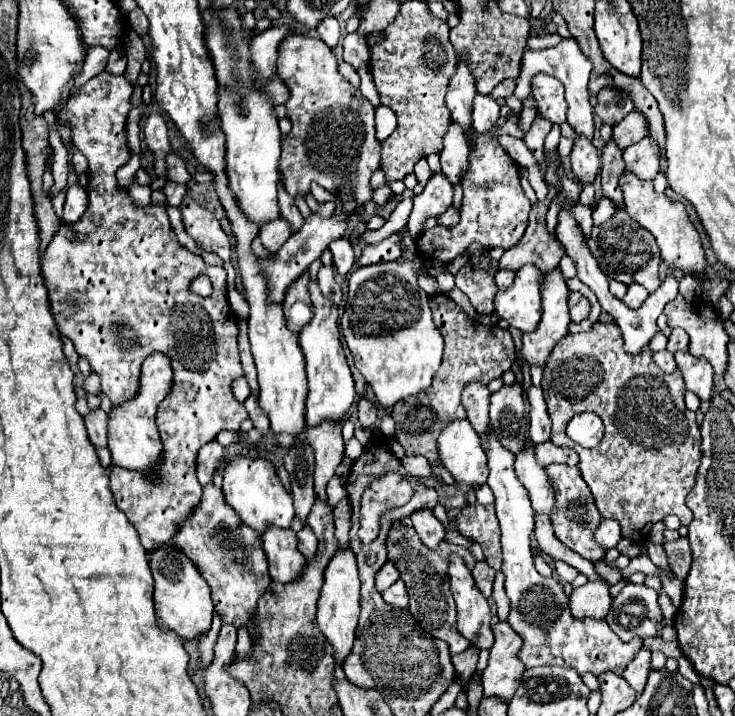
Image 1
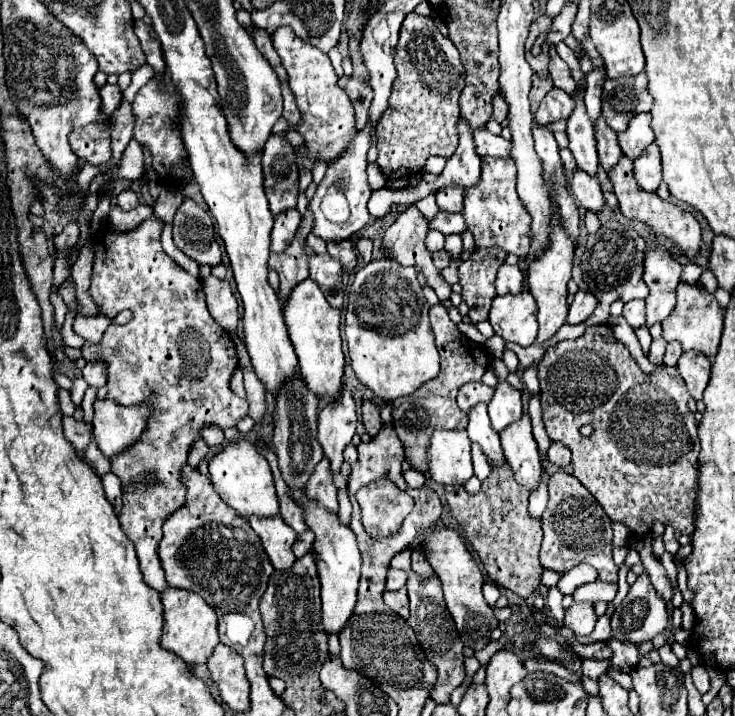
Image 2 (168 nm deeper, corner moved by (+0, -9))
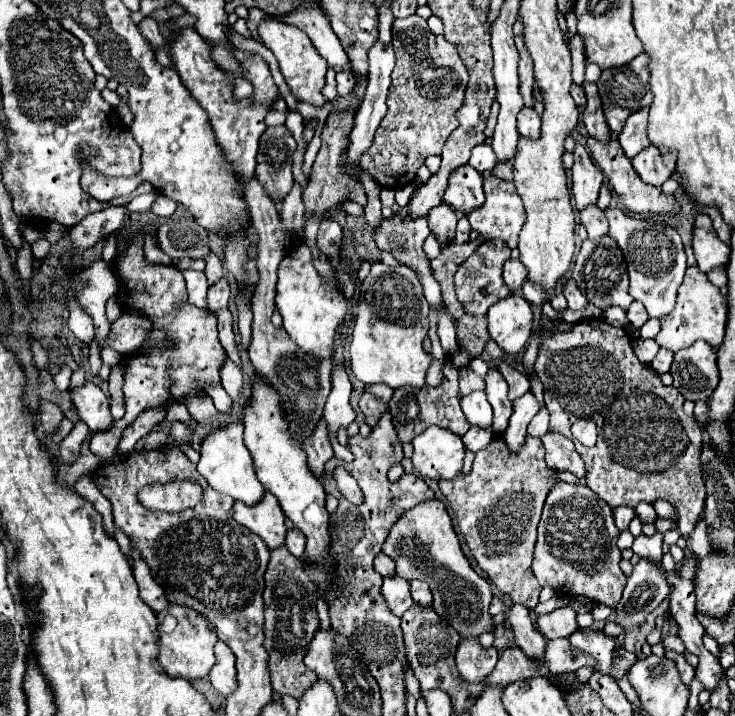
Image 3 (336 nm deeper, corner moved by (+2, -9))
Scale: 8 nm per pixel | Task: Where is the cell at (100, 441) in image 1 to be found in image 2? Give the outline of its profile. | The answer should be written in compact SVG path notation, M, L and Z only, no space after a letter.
M63 416L63 432L65 432L65 438L73 444L73 448L79 454L83 454L91 440L91 428L83 422L73 420L71 416Z

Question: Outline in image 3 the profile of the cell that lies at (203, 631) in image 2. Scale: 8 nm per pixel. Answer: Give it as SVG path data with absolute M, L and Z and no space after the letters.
M169 604L163 612L159 612L159 666L169 676L183 676L187 680L199 680L209 674L213 668L213 646L217 642L217 636L211 628L211 624L195 612L193 608L185 608L181 604Z

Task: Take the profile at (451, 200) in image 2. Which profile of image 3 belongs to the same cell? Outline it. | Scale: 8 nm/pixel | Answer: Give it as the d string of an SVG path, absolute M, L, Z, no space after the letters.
M441 202L439 206L431 208L427 220L431 224L431 232L437 236L437 240L441 244L445 244L447 240L453 240L455 224L457 224L457 212L455 212L455 208L451 208L449 204Z

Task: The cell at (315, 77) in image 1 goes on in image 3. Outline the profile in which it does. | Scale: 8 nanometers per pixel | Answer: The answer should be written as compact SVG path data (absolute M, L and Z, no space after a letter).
M267 18L259 24L259 36L261 42L265 46L269 46L269 50L273 50L281 72L285 76L287 86L291 88L291 94L299 100L299 102L307 102L313 106L323 106L327 100L323 96L323 88L325 88L325 72L327 72L327 62L319 56L319 52L313 48L311 40L295 26L283 24L277 18Z

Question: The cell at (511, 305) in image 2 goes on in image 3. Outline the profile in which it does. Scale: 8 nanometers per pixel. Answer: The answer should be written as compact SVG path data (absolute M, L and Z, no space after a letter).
M517 294L493 304L487 312L487 322L491 338L507 354L521 352L533 334L531 304Z

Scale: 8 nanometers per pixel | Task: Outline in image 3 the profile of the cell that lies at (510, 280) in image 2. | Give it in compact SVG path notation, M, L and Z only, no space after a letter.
M507 260L503 266L503 280L511 292L519 290L527 278L527 270L519 260Z

